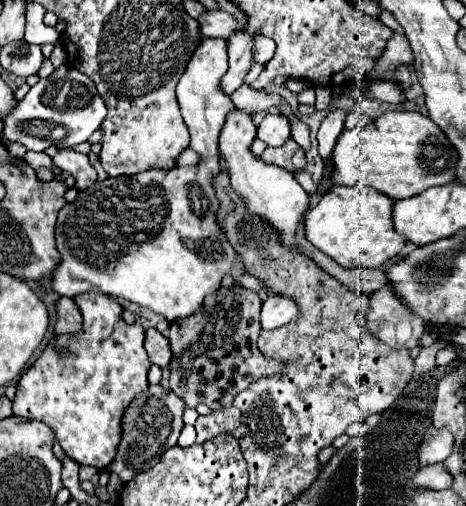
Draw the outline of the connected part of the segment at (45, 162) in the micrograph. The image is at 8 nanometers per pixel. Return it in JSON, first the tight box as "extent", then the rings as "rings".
{"extent":[24,151,54,171],"rings":[[[28,151],[28,153],[24,155],[24,161],[26,161],[34,171],[38,171],[40,167],[54,169],[54,163],[52,163],[52,159],[50,159],[46,153],[32,153],[32,151]]]}

